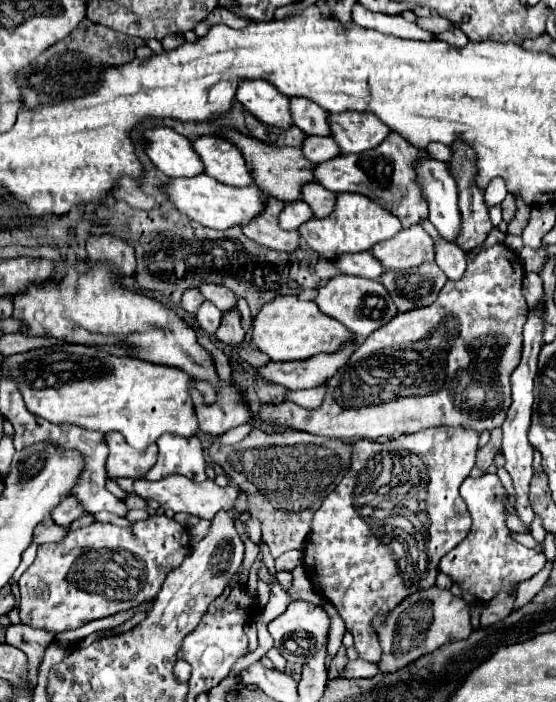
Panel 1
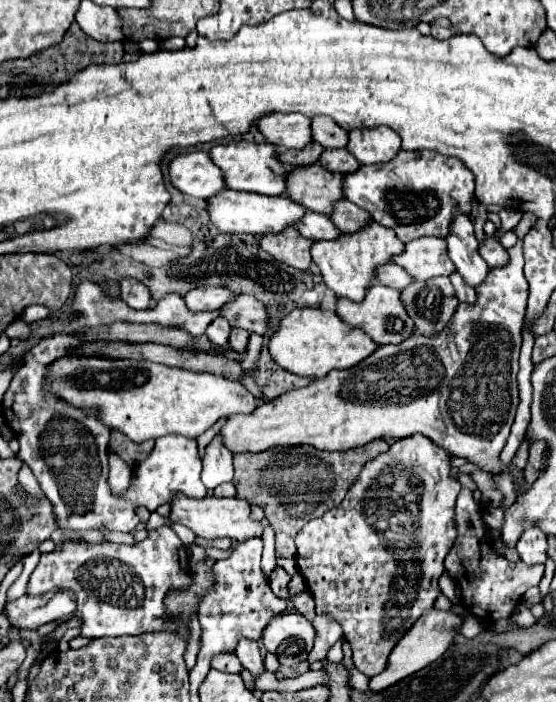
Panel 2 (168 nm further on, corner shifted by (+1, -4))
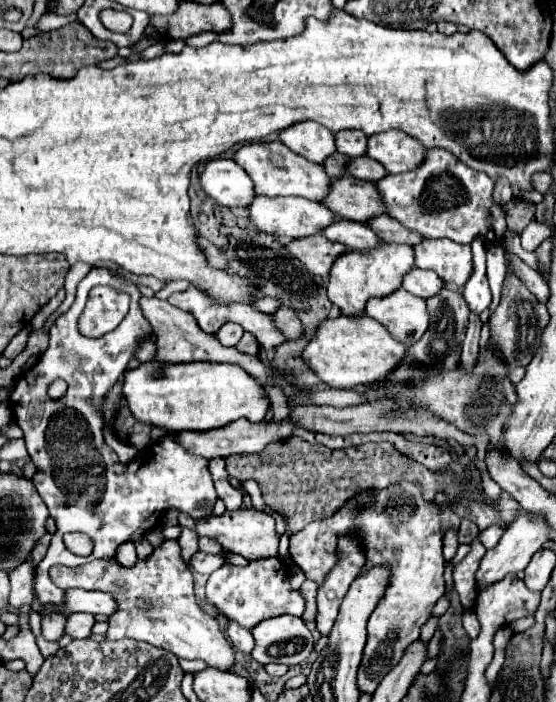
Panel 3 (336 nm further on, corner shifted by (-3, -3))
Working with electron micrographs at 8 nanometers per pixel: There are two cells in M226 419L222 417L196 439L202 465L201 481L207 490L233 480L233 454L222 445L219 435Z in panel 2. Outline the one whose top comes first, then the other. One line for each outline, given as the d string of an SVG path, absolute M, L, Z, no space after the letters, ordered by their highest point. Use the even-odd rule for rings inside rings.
M222 417L222 419L219 419L216 423L214 423L212 427L209 427L209 429L204 431L204 433L202 433L200 437L197 437L196 443L198 444L198 455L200 455L201 459L203 459L204 457L206 447L208 447L207 445L209 445L209 443L213 441L214 436L219 434L220 429L222 429L222 425L226 423L226 419L226 417Z
M217 434L207 445L201 459L201 481L206 489L214 489L222 483L233 480L233 454L222 445L222 437Z

